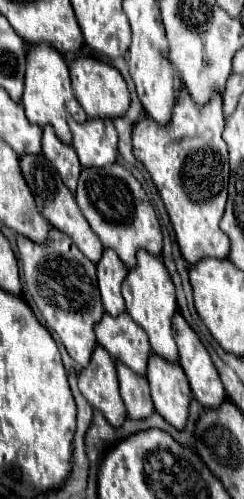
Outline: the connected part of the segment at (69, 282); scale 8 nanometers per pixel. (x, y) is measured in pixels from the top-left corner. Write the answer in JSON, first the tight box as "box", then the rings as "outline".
{"box":[16,227,104,367],"outline":[[[54,227],[48,231],[44,243],[34,243],[24,235],[16,235],[16,245],[18,245],[28,293],[32,295],[36,307],[40,309],[46,325],[52,331],[56,331],[56,335],[64,343],[68,355],[78,365],[84,367],[96,347],[96,337],[92,327],[102,319],[104,313],[98,283],[96,283],[94,263],[86,259],[76,249],[76,245]]]}

